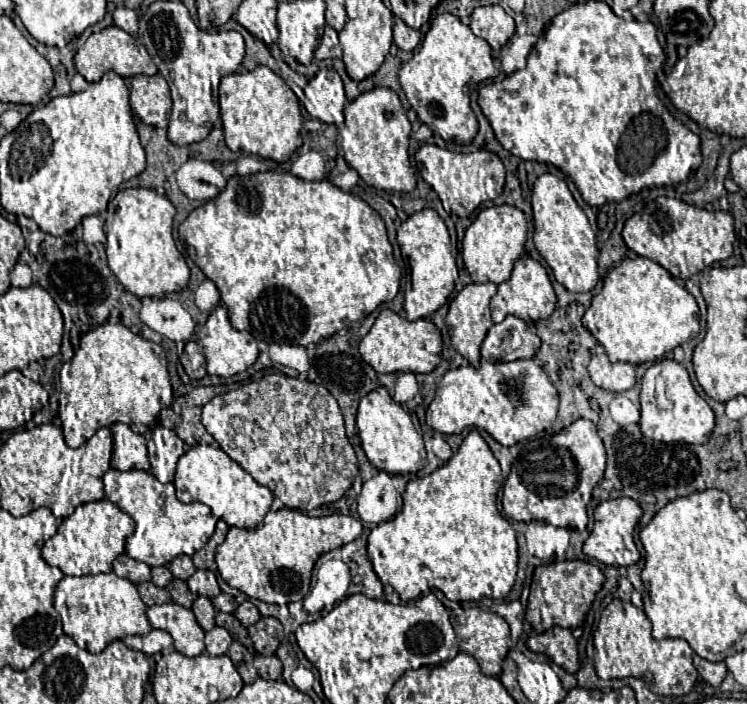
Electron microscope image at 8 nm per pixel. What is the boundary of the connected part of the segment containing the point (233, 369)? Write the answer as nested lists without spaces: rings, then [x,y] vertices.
[[[217,305],[213,309],[213,313],[209,315],[207,323],[199,329],[199,343],[205,351],[207,373],[217,375],[217,377],[231,377],[231,375],[247,371],[257,361],[257,355],[259,355],[257,341],[253,339],[253,335],[247,331],[237,331],[231,327],[225,305]]]

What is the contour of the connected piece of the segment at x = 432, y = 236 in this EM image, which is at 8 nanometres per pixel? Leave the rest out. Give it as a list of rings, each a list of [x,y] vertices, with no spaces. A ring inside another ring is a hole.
[[[421,209],[413,213],[403,225],[397,229],[397,243],[401,247],[401,255],[409,263],[411,271],[411,289],[405,291],[405,317],[409,321],[429,319],[441,305],[447,303],[451,291],[455,289],[457,279],[457,263],[451,255],[451,241],[445,221],[439,217],[435,209]]]

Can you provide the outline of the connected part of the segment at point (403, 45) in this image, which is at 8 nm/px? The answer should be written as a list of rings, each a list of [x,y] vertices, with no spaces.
[[[397,17],[393,19],[393,43],[395,43],[399,49],[403,49],[403,51],[413,51],[413,49],[417,49],[419,41],[421,41],[421,33],[419,33],[419,31],[407,27],[407,25],[405,25],[401,19],[397,19]]]

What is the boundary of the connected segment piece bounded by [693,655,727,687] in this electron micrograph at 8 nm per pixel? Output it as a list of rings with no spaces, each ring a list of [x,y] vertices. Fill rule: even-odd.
[[[693,655],[693,663],[695,663],[699,675],[703,677],[703,681],[707,681],[713,687],[719,687],[721,681],[727,675],[725,663],[713,663],[713,661],[707,661],[707,659],[699,657],[699,655]]]

